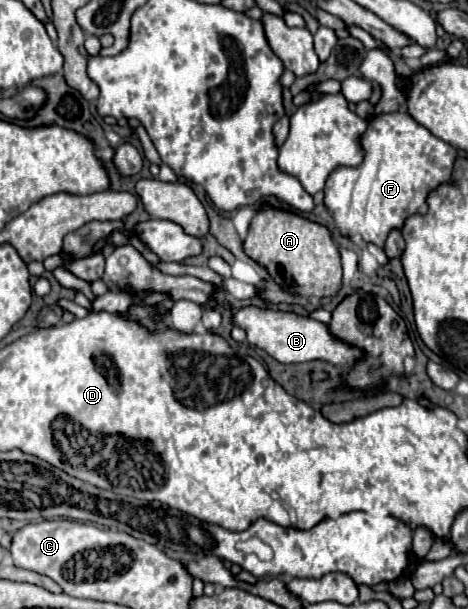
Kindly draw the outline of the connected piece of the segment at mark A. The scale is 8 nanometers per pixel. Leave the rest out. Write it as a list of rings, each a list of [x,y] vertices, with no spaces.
[[[263,204],[251,220],[249,234],[243,240],[247,256],[263,264],[273,280],[287,292],[303,296],[335,296],[341,288],[341,258],[327,226],[311,222],[295,212]]]

